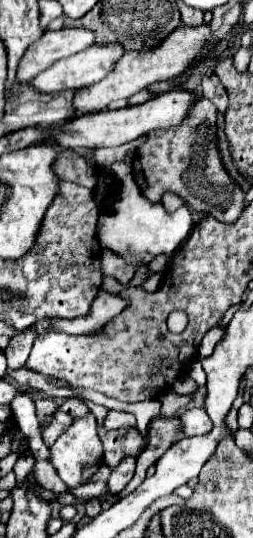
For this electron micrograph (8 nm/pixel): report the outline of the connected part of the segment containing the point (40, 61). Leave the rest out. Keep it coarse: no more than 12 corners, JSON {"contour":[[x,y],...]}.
{"contour":[[90,29],[46,31],[24,53],[18,79],[94,45]]}

